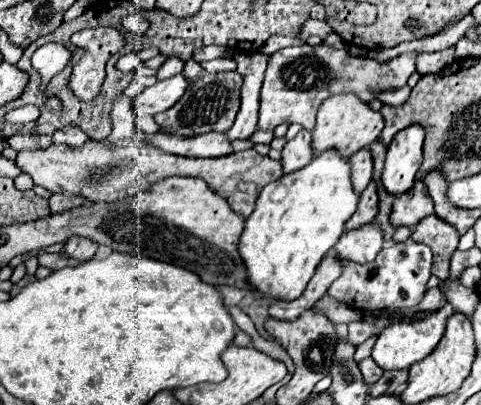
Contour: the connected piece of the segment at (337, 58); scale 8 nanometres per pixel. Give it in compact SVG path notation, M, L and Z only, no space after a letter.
M326 44L282 48L268 60L266 78L260 92L260 130L274 130L278 124L292 122L298 122L306 130L312 130L316 124L316 112L326 98L352 92L364 102L376 100L376 94L384 90L406 86L410 74L416 70L416 58L418 52L410 52L400 54L390 62L378 62L372 58L356 58L348 50L336 50Z

